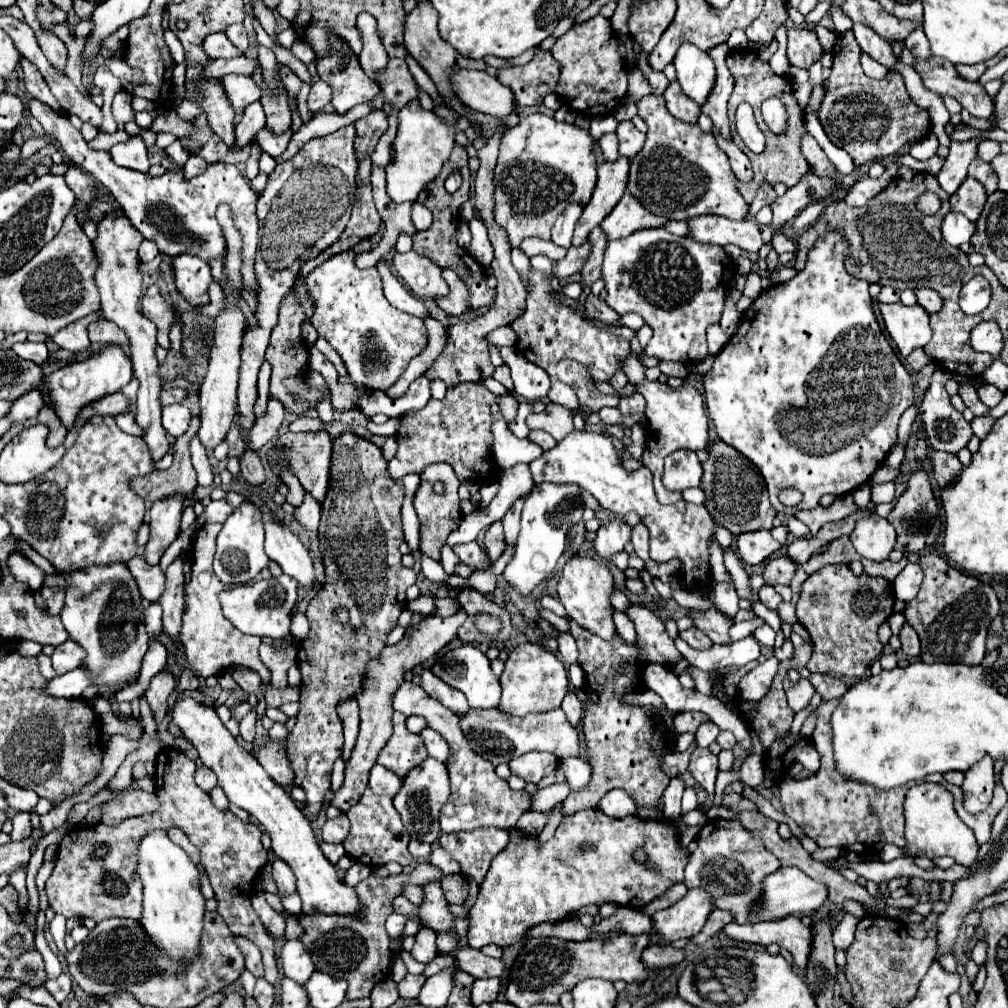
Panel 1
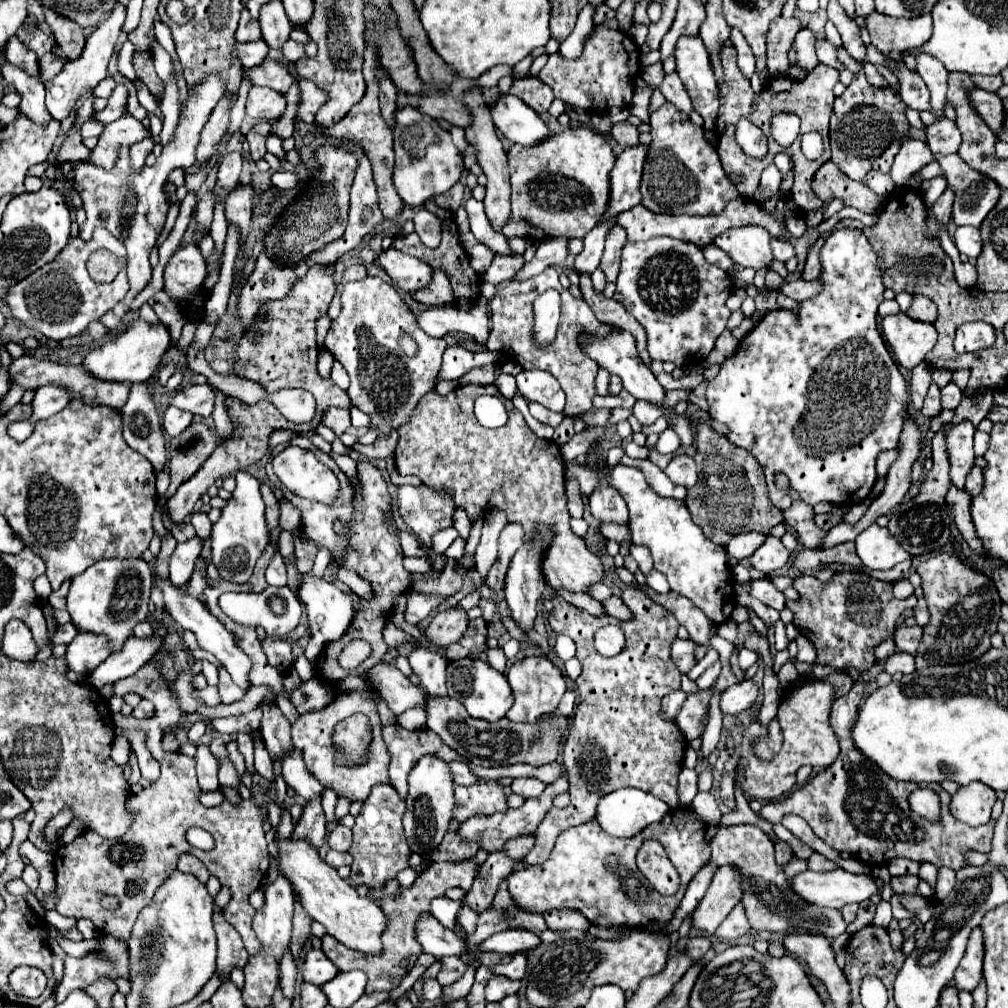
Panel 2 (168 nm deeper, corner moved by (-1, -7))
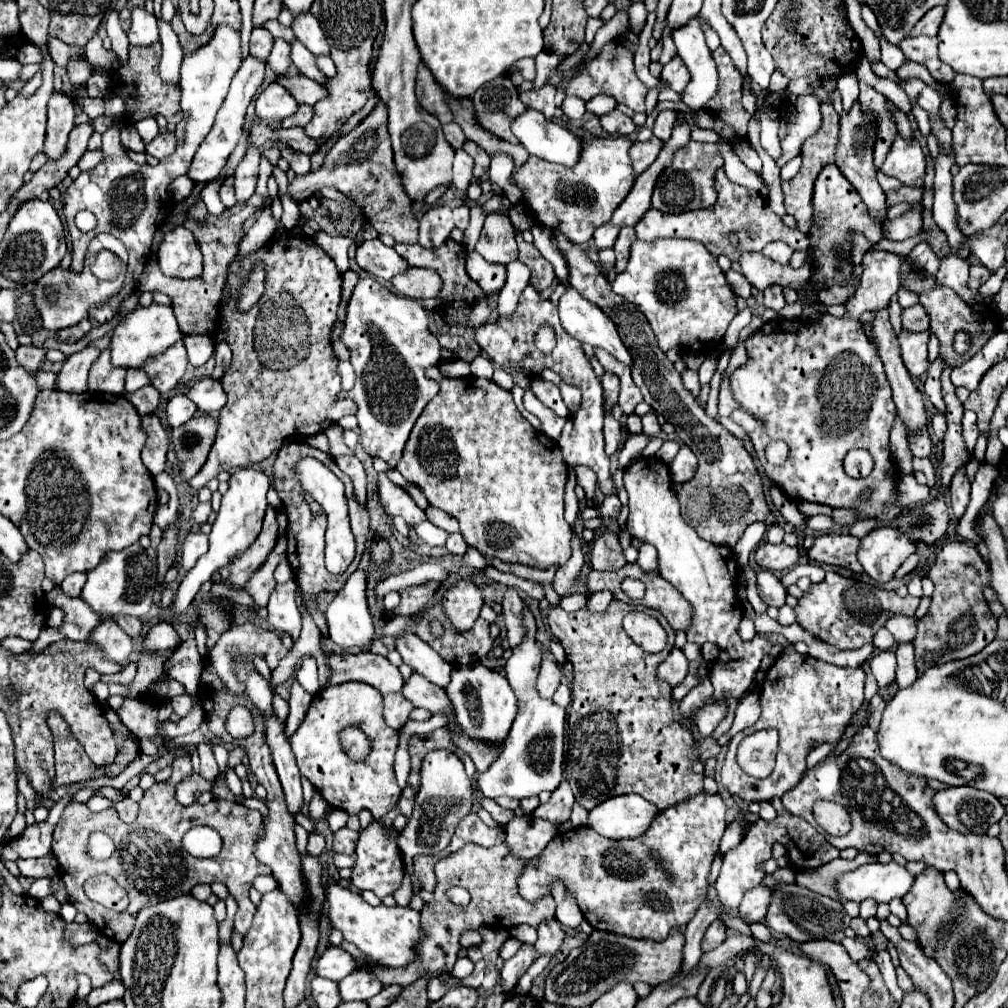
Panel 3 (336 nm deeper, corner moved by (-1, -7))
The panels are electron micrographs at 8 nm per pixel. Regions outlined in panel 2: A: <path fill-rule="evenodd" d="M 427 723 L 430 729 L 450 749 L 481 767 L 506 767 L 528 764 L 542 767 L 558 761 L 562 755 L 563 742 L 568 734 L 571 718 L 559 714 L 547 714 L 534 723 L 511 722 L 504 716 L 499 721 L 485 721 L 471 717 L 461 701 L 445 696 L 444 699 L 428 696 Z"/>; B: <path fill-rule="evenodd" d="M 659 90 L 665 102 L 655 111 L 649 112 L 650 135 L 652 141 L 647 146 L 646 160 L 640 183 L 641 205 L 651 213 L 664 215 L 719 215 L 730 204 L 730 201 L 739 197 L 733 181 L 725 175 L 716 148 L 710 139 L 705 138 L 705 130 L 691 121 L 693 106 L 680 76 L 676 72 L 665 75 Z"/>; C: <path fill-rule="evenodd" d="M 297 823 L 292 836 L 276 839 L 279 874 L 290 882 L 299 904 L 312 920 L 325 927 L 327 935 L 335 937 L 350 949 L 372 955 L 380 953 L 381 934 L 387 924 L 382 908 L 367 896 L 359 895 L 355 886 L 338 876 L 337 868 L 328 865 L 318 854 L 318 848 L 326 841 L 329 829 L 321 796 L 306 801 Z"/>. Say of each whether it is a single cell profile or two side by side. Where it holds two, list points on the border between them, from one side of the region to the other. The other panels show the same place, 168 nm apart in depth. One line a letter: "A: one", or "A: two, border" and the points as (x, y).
A: one
B: two, border (665, 102), (669, 102), (679, 111), (689, 115)
C: two, border (290, 836), (304, 837), (317, 848)

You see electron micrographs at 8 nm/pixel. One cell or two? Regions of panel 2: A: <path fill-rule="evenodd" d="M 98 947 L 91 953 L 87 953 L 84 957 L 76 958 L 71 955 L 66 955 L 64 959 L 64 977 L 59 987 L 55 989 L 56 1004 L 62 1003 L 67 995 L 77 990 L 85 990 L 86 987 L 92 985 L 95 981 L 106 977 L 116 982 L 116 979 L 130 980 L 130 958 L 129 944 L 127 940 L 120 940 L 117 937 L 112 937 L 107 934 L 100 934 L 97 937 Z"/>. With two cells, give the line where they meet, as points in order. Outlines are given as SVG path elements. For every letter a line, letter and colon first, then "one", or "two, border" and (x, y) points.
A: one

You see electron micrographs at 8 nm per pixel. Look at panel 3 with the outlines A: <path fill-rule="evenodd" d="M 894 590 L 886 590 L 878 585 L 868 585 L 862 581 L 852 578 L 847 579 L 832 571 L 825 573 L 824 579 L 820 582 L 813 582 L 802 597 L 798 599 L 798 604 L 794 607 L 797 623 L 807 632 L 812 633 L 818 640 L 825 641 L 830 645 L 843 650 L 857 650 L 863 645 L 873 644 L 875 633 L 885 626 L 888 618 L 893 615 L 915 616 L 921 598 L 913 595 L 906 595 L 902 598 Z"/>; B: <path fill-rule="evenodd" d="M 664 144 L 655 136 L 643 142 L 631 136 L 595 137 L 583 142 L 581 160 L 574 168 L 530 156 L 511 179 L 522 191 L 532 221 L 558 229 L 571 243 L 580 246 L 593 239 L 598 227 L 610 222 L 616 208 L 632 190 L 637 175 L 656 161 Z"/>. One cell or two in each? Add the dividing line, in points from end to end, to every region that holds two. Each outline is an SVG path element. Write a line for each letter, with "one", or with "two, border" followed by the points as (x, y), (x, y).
A: one
B: two, border (635, 141), (628, 154), (636, 176)

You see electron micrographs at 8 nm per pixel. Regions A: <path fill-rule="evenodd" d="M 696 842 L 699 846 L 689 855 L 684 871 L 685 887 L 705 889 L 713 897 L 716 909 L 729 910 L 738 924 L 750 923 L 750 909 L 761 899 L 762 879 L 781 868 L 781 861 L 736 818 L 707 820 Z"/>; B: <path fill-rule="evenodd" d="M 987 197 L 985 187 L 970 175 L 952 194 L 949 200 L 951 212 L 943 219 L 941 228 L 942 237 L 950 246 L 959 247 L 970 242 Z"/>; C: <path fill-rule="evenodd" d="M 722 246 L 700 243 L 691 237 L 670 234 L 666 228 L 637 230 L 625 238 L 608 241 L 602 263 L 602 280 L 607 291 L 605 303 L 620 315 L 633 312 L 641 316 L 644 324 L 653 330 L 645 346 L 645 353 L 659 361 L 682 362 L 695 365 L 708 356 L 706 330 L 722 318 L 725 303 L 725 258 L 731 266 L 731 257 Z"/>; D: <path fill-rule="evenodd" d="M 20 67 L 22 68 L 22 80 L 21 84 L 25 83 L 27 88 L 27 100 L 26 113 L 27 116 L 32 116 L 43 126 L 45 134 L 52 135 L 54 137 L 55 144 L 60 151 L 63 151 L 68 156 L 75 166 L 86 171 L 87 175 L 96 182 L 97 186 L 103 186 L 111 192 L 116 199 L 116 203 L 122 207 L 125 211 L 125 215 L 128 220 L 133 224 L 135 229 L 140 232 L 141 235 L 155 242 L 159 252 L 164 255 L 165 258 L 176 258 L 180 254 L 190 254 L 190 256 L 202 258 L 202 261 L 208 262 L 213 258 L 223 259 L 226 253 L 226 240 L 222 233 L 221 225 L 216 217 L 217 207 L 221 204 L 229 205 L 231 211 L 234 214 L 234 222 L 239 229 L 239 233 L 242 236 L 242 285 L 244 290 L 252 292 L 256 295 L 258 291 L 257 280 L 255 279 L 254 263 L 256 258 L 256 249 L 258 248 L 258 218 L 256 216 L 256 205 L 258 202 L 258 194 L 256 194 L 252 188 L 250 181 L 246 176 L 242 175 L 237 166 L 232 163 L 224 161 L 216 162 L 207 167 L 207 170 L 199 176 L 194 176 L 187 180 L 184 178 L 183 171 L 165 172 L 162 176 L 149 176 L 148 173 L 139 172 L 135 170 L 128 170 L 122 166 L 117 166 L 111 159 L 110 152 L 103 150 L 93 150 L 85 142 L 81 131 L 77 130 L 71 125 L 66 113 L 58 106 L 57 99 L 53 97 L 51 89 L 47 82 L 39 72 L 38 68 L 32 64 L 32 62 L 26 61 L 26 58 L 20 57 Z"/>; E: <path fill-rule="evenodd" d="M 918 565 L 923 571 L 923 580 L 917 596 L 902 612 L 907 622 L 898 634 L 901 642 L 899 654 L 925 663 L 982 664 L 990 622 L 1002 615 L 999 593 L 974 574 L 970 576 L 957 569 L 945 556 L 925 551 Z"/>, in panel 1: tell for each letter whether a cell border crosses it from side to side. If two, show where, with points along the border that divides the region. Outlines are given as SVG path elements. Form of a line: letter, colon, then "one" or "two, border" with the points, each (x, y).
A: one
B: two, border (951, 211), (960, 212), (970, 221), (975, 222)
C: one
D: two, border (29, 97), (34, 97), (48, 104), (66, 116)
E: two, border (906, 622), (916, 631), (919, 639), (920, 651), (917, 656), (918, 659)

